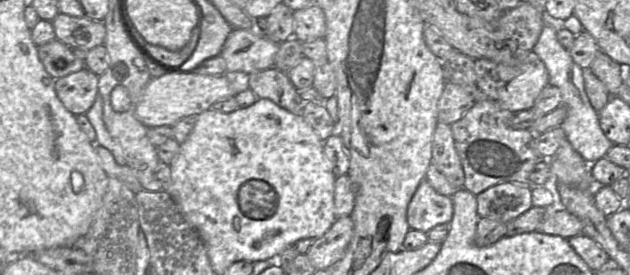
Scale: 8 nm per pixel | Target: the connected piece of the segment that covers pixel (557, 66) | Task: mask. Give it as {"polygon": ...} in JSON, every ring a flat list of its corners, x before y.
{"polygon":[[548,18,537,43,532,51,536,53,544,62,549,75,549,85,560,89,562,104,567,109,567,115,559,127,561,127,571,146,584,160,590,164,605,157,608,150,614,146,603,133,600,122,599,112,590,103,584,84,583,68,580,67,571,57,569,51,565,49,557,39,557,29,559,23,553,22]]}

